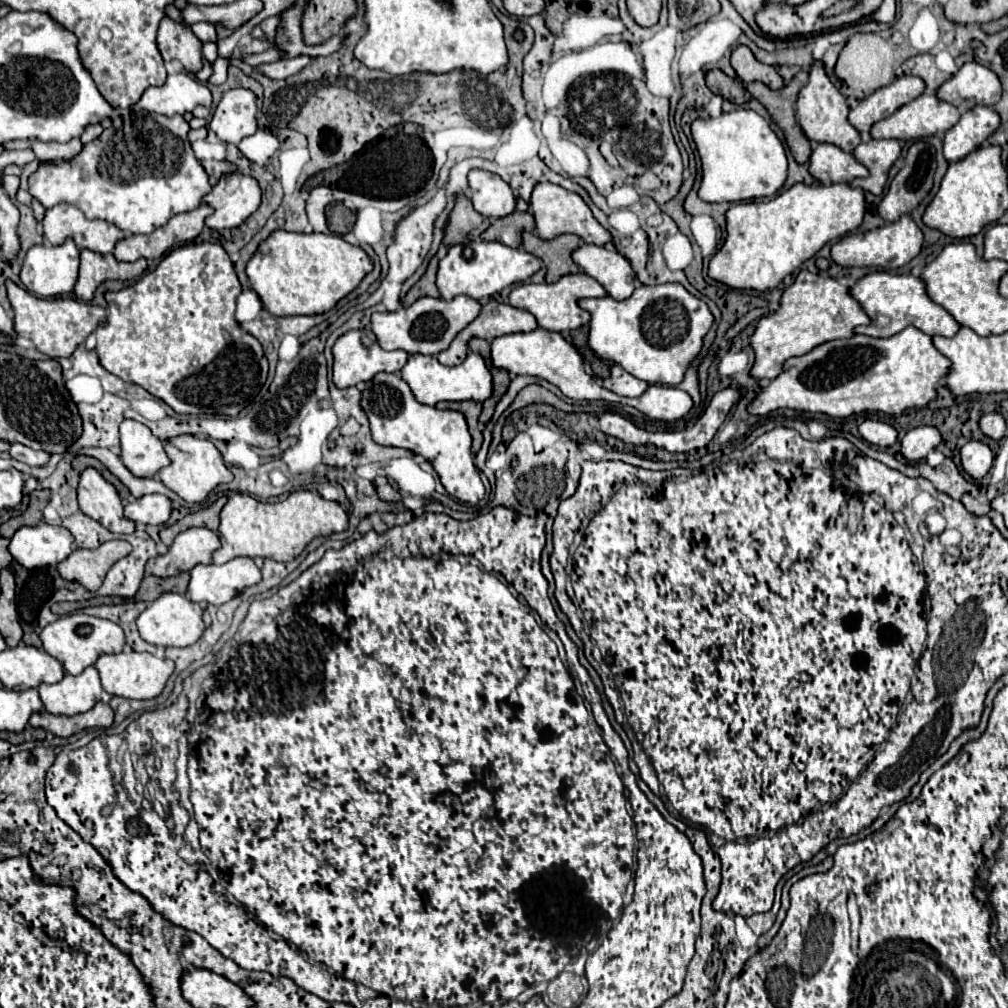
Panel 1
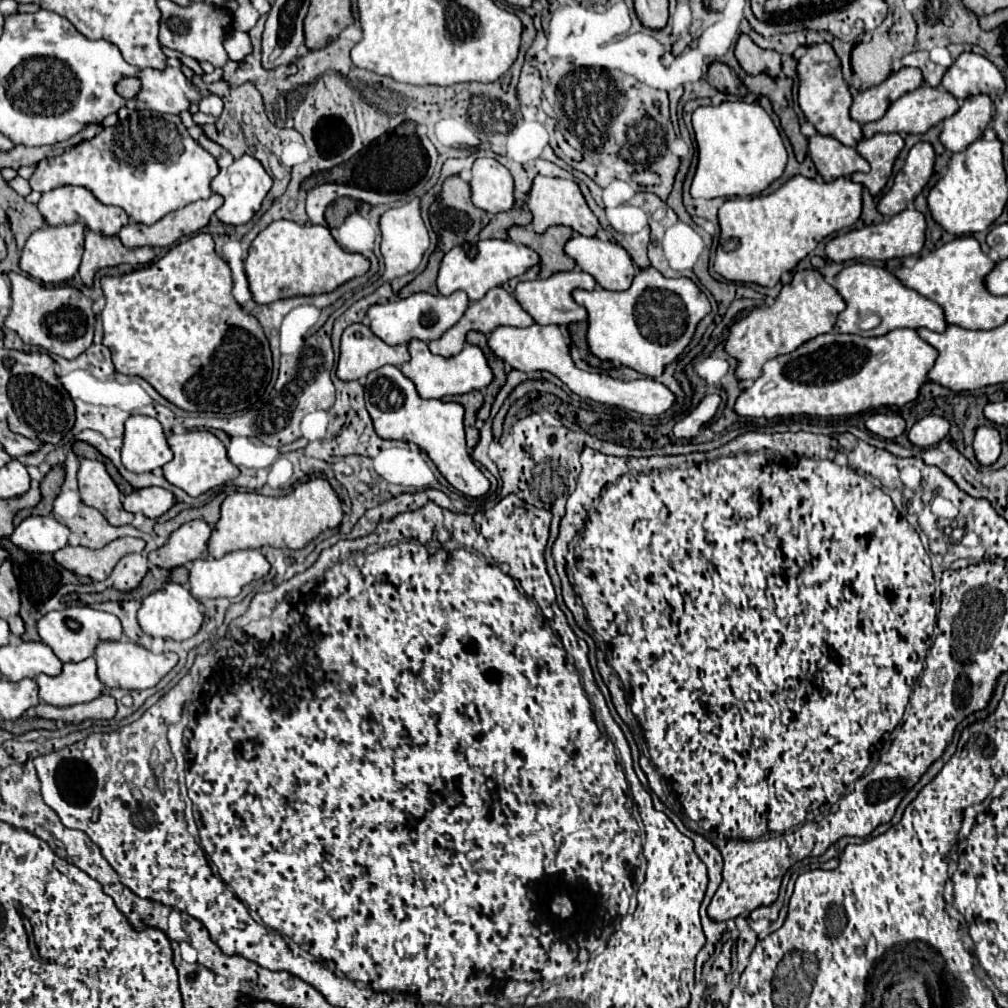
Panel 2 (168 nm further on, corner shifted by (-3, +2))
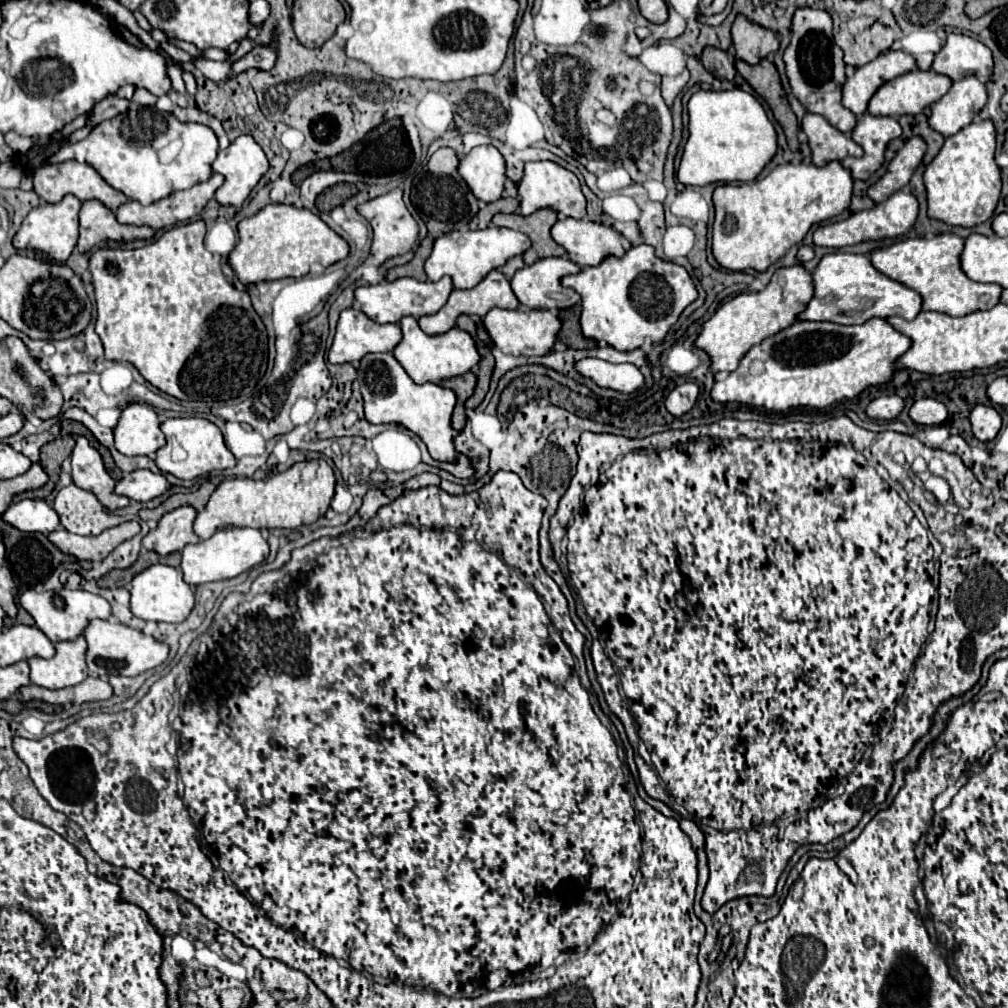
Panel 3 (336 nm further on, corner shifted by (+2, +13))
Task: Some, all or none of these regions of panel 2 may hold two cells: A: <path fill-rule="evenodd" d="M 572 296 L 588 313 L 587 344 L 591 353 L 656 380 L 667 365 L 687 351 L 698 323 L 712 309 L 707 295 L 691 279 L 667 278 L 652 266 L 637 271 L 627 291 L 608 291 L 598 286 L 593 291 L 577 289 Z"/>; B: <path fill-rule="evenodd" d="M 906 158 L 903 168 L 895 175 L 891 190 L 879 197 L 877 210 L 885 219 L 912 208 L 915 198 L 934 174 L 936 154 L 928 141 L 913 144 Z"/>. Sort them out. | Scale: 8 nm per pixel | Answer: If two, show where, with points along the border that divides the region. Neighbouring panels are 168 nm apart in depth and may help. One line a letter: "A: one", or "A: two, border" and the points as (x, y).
A: one
B: one

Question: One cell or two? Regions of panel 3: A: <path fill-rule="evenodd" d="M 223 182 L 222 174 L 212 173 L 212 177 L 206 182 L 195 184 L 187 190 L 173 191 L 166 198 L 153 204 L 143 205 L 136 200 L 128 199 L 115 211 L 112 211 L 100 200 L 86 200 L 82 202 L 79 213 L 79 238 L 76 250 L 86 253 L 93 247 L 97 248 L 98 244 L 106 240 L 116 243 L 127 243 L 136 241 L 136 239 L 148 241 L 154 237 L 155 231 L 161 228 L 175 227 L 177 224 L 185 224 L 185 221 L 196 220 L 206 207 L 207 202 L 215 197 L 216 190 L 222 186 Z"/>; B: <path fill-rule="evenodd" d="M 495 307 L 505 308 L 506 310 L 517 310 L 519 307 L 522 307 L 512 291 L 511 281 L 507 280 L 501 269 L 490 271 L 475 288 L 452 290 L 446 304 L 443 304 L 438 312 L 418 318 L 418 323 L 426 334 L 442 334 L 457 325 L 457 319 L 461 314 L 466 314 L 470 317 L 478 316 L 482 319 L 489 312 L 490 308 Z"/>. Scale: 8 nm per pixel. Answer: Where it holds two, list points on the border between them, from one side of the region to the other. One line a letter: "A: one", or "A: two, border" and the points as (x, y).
A: two, border (115, 211), (114, 215), (121, 223), (148, 225), (154, 231)
B: one

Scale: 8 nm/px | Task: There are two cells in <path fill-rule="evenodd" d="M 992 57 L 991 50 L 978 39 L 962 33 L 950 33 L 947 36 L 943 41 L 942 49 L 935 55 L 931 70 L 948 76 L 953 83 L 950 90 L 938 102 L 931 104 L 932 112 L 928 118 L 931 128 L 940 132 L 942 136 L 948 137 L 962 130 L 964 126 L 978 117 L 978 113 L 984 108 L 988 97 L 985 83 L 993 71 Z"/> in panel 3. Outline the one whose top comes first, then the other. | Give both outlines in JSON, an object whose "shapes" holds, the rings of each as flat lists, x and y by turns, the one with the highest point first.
{"shapes":[[[950,33,946,40,943,41,943,46,940,52,935,55,931,70,935,70,938,74,948,76,952,81,958,81,966,76,975,75,981,80,981,82,986,83,993,71,992,57,991,50,978,39,965,36,965,34,962,33]],[[975,75,953,81,950,90,931,104,929,126,942,136,952,136,978,117,987,97,985,83]]]}

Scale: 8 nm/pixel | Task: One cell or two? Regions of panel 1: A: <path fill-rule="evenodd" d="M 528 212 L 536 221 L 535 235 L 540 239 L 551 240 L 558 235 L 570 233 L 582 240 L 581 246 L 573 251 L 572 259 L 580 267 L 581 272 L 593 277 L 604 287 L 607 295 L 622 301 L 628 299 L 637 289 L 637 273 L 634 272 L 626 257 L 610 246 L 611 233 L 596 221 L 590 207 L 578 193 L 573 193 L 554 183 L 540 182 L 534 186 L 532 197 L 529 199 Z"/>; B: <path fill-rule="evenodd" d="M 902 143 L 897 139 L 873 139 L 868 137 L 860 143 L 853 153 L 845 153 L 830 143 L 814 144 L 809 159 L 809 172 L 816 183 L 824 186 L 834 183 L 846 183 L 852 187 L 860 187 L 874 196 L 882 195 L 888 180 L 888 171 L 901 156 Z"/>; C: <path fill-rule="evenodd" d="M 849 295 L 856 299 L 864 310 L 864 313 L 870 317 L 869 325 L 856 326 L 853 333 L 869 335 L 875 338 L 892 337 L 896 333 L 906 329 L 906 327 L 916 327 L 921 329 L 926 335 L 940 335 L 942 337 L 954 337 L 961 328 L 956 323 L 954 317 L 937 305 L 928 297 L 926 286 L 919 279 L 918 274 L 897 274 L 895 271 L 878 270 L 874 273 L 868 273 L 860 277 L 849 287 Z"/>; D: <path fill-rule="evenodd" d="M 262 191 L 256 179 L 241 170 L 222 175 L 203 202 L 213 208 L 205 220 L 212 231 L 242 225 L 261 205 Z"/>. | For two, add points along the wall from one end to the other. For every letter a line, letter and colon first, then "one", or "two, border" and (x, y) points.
A: two, border (582, 242), (596, 244), (609, 246)
B: two, border (853, 153), (853, 156), (868, 173), (865, 177), (854, 178), (848, 183)
C: one
D: one

